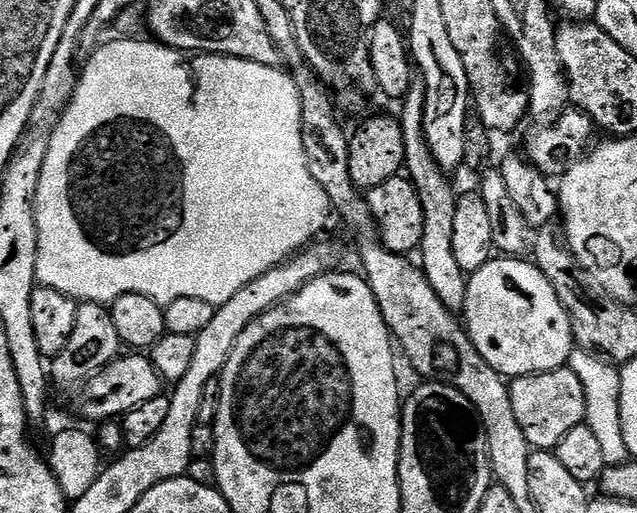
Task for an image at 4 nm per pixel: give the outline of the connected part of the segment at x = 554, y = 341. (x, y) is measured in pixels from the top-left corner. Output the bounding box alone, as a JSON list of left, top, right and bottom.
[462,258,574,378]

